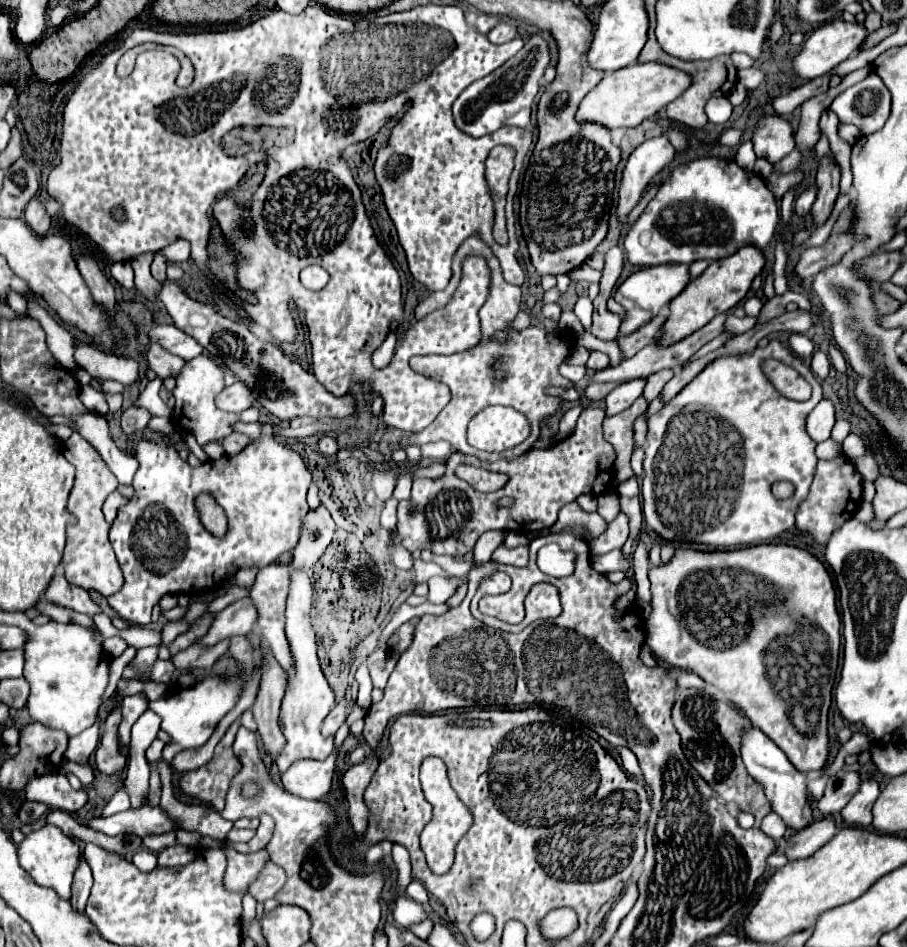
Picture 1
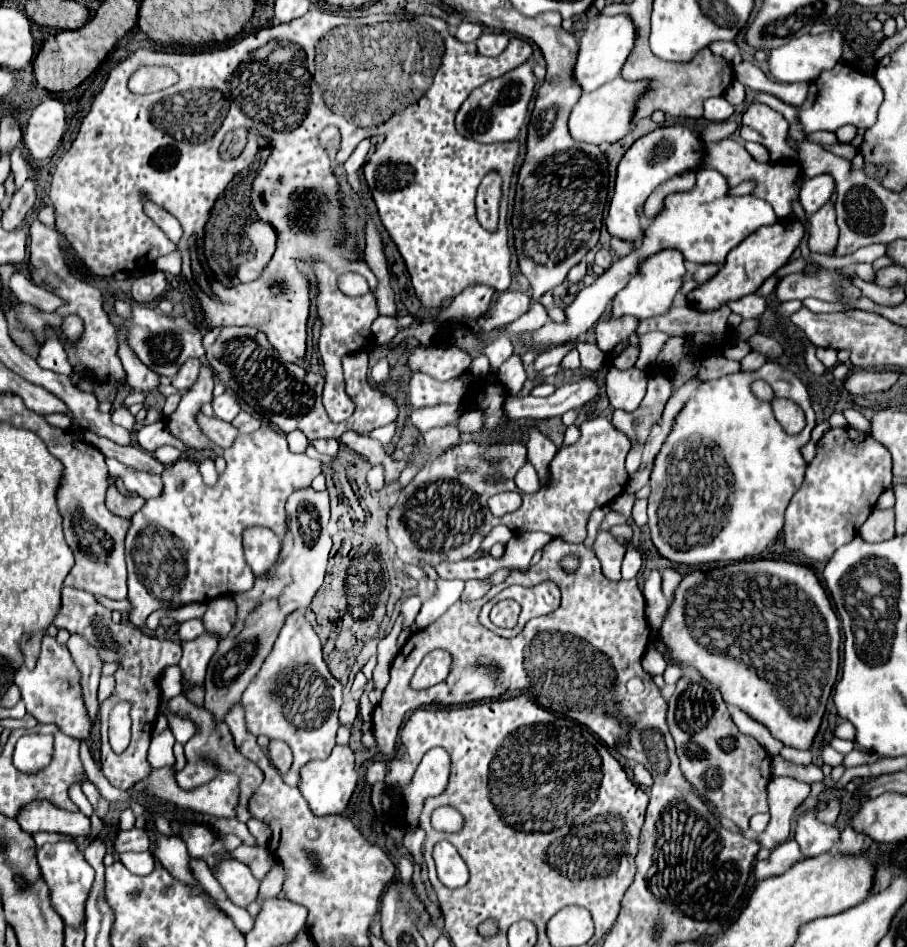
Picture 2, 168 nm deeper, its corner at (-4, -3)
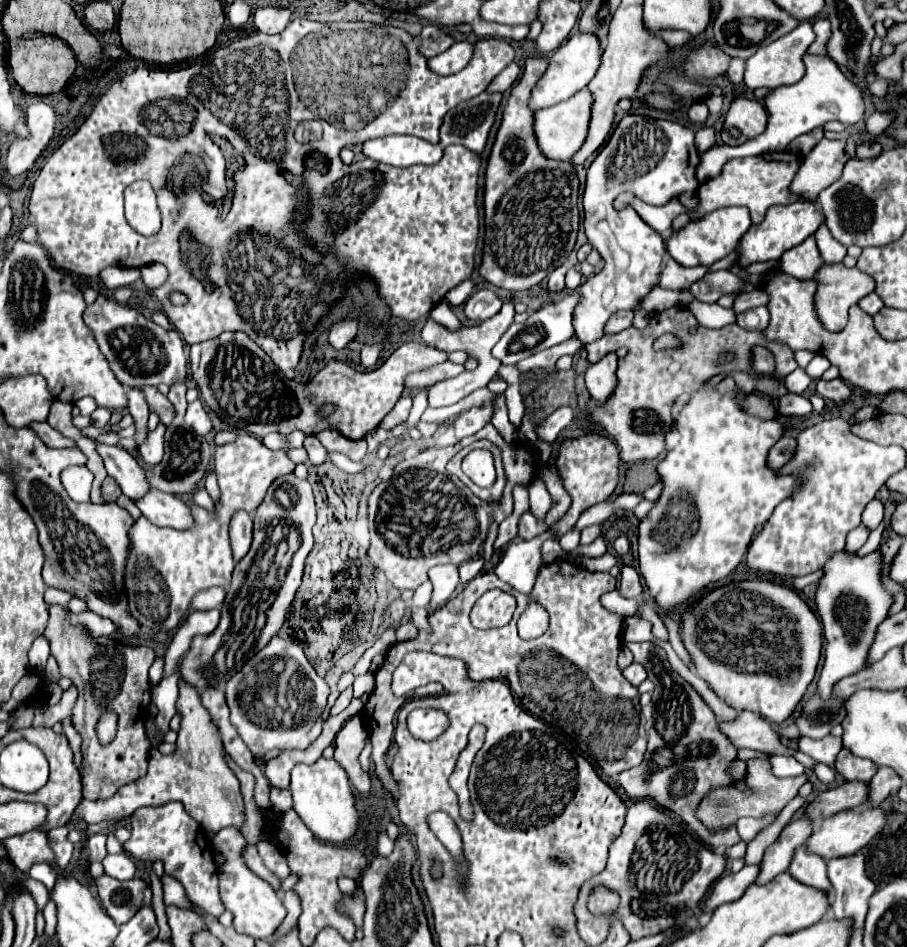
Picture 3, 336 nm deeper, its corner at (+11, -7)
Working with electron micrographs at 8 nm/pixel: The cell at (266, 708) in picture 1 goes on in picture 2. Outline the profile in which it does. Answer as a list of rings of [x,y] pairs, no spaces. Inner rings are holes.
[[[270,741],[268,755],[270,755],[272,765],[278,771],[286,773],[290,769],[290,765],[292,765],[292,751],[290,751],[290,747],[284,741]]]

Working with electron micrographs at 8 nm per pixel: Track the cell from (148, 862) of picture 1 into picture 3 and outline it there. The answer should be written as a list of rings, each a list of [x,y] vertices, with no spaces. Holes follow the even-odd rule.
[[[121,853],[121,855],[107,855],[103,859],[103,867],[105,867],[107,875],[111,875],[113,879],[119,879],[119,881],[129,881],[135,875],[135,863],[125,853]]]

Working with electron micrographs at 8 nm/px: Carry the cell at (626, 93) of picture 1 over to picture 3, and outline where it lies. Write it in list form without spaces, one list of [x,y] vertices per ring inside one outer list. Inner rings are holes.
[[[587,89],[579,91],[577,95],[573,95],[567,101],[561,101],[553,107],[541,109],[533,115],[533,133],[535,133],[535,141],[539,151],[547,157],[547,159],[557,159],[557,161],[569,161],[569,157],[577,151],[577,147],[581,147],[581,143],[585,141],[587,135],[587,125],[589,125],[589,105],[591,105],[591,95]]]

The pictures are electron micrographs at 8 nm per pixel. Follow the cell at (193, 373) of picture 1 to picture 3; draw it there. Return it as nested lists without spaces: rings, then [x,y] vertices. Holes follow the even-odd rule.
[[[159,425],[155,431],[149,431],[149,439],[139,447],[139,455],[147,465],[157,465],[163,457],[163,435],[165,425]]]

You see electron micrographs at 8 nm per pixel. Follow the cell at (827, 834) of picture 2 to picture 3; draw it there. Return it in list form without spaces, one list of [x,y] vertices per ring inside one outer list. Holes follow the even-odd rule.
[[[805,847],[797,849],[797,853],[793,857],[793,863],[789,867],[789,873],[793,875],[793,879],[797,879],[803,885],[825,891],[827,895],[833,893],[831,881],[827,877],[825,859],[821,859],[819,855],[805,855]]]

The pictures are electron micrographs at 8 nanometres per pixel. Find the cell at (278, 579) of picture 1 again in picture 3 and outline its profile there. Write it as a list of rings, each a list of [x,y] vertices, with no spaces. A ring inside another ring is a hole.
[[[235,511],[229,523],[229,537],[233,547],[233,559],[239,561],[247,555],[251,547],[251,535],[253,535],[253,519],[247,511]]]

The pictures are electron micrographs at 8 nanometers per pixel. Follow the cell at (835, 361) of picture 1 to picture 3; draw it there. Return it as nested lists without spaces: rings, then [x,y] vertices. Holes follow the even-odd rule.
[[[755,289],[751,293],[743,293],[743,295],[735,297],[733,313],[743,313],[747,309],[753,309],[753,307],[759,307],[759,305],[765,305],[765,303],[767,303],[767,295],[761,289]]]

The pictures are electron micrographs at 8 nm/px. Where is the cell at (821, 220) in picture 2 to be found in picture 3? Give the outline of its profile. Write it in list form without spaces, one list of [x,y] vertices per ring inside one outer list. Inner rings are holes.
[[[805,239],[805,243],[791,247],[789,251],[785,251],[779,259],[781,263],[781,271],[795,277],[795,279],[813,279],[813,275],[817,273],[817,269],[821,267],[823,259],[819,255],[817,243],[815,239]]]

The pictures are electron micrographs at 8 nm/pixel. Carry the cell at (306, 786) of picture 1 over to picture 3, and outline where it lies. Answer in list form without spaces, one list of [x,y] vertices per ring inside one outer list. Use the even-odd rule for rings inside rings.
[[[319,759],[313,765],[295,765],[291,771],[291,793],[293,809],[301,821],[313,831],[313,835],[325,843],[341,845],[349,841],[359,827],[359,815],[355,809],[355,795],[349,787],[345,769],[335,759]]]

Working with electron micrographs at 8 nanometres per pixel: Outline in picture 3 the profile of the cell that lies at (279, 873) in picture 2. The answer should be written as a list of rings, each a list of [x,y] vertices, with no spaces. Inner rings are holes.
[[[261,841],[257,843],[257,849],[259,849],[259,855],[263,857],[263,863],[279,877],[279,879],[285,879],[291,871],[289,871],[289,865],[287,865],[287,857],[277,849],[273,847],[269,841]]]

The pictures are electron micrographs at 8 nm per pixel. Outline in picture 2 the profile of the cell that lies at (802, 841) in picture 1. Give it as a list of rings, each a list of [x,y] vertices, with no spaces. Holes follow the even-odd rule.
[[[790,839],[790,841],[784,841],[780,847],[776,847],[766,861],[756,861],[754,873],[758,879],[766,879],[770,875],[780,875],[786,869],[790,869],[794,863],[798,863],[800,859],[804,859],[800,845],[794,839]]]

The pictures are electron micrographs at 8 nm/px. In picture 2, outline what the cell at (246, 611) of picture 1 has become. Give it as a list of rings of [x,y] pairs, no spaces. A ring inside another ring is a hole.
[[[202,633],[200,637],[196,637],[192,641],[178,641],[184,651],[184,655],[180,659],[182,685],[204,681],[206,667],[218,649],[218,641],[220,641],[220,637],[214,633]]]

